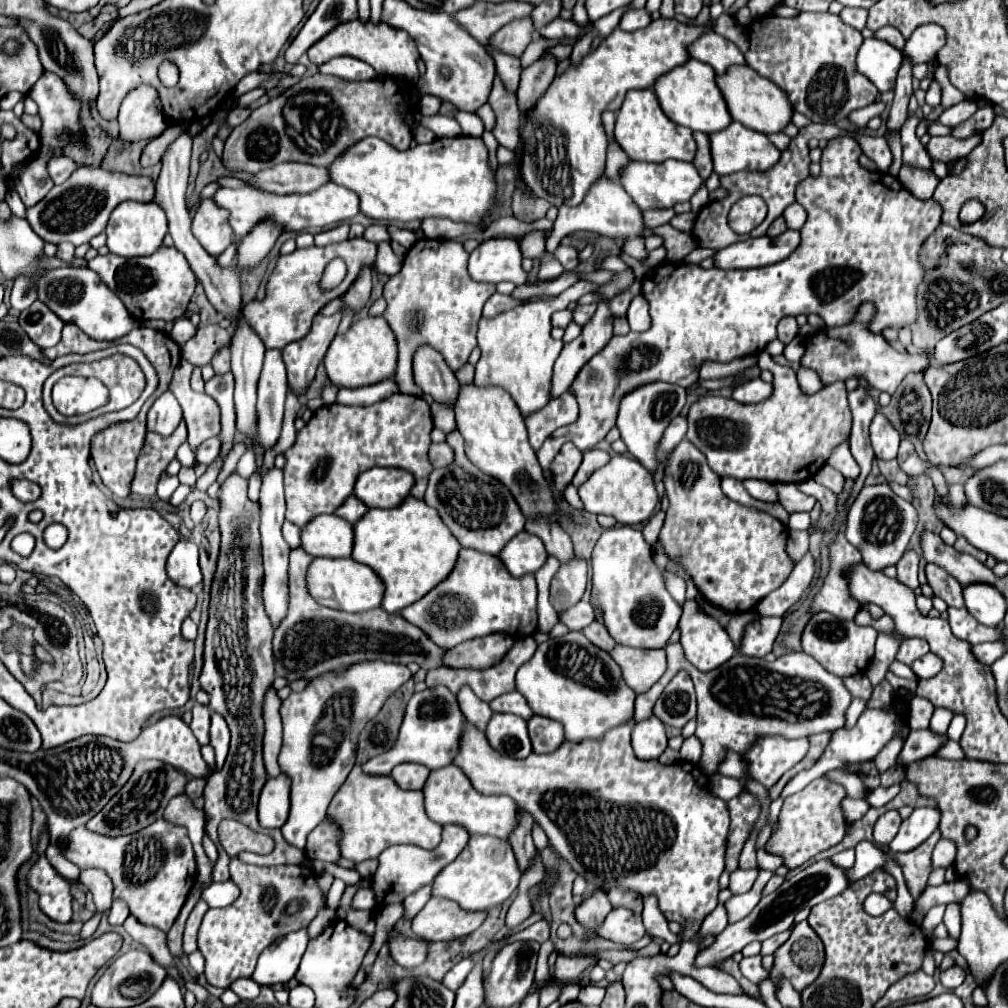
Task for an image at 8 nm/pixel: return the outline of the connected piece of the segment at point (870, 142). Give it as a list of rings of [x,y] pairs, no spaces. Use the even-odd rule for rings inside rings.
[[[855,136],[861,144],[861,150],[867,158],[871,158],[881,172],[887,172],[893,164],[893,154],[883,138],[871,138],[871,136]]]

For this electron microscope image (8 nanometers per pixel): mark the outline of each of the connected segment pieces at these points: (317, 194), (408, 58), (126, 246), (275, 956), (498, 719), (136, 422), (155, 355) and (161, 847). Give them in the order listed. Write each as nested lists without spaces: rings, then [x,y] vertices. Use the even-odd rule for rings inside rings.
[[[327,182],[323,188],[309,192],[309,194],[267,194],[267,192],[255,192],[255,190],[231,190],[231,188],[219,188],[213,196],[213,202],[225,210],[229,210],[229,224],[237,238],[245,236],[253,224],[259,220],[273,216],[277,224],[283,226],[283,230],[307,230],[311,226],[331,226],[345,222],[359,214],[359,196],[343,186],[337,186],[335,182]]]
[[[359,18],[343,22],[343,24],[335,26],[331,32],[327,32],[319,42],[315,42],[315,46],[311,46],[311,50],[307,50],[307,54],[309,54],[309,60],[317,66],[335,56],[353,56],[353,58],[359,58],[359,60],[371,64],[379,74],[405,78],[411,82],[417,82],[417,78],[419,78],[419,72],[417,72],[419,52],[417,52],[415,42],[411,40],[411,36],[405,30],[393,28],[385,22],[373,24],[371,20],[361,22]]]
[[[121,202],[105,228],[107,232],[107,248],[117,256],[151,256],[155,250],[161,248],[163,238],[167,234],[167,218],[163,208],[155,202]]]
[[[301,928],[297,932],[289,932],[287,936],[273,942],[261,956],[259,964],[253,972],[253,980],[257,984],[277,984],[287,982],[295,976],[301,956],[307,948],[307,928]]]
[[[495,714],[487,726],[489,744],[503,756],[527,758],[531,750],[531,740],[527,734],[527,722],[515,714]]]
[[[147,400],[141,408],[141,412],[137,414],[137,418],[129,420],[129,422],[117,422],[107,426],[105,430],[97,432],[91,440],[91,458],[95,462],[95,468],[103,480],[103,484],[119,498],[127,498],[131,494],[131,482],[135,478],[135,468],[137,468],[137,458],[143,450],[145,444],[145,418],[147,418],[147,410],[151,408],[153,400]]]
[[[145,326],[131,330],[119,342],[127,342],[127,344],[133,344],[143,350],[147,360],[155,366],[155,370],[159,374],[159,388],[155,390],[155,394],[161,396],[169,388],[173,372],[181,360],[179,346],[169,338],[169,334],[163,334],[159,330],[151,330]]]
[[[163,818],[155,820],[151,826],[143,828],[141,832],[119,836],[119,838],[99,836],[89,832],[85,826],[79,826],[63,840],[59,848],[69,862],[79,866],[80,871],[89,868],[105,870],[107,876],[113,880],[115,898],[123,898],[131,914],[139,922],[157,926],[165,932],[169,932],[169,928],[173,926],[197,878],[195,854],[191,840],[187,836],[187,828],[171,826]],[[177,846],[183,848],[181,856],[175,854]]]

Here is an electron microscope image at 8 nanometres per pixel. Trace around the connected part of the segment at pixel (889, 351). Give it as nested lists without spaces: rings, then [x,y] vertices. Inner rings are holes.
[[[863,302],[849,324],[821,328],[819,332],[807,338],[805,354],[801,356],[801,366],[815,370],[823,386],[829,386],[833,382],[845,382],[855,376],[867,382],[869,388],[893,394],[901,384],[901,380],[909,372],[919,372],[927,360],[923,356],[911,356],[891,348],[891,344],[885,340],[883,334],[873,334],[869,330],[873,318],[875,318],[875,304]]]

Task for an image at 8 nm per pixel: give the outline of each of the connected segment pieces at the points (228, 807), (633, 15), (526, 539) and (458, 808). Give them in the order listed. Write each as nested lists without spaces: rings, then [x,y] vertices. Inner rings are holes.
[[[231,472],[229,478],[221,484],[219,490],[219,530],[221,530],[221,548],[217,570],[211,584],[211,600],[209,600],[209,622],[205,632],[205,650],[203,650],[203,668],[201,668],[201,688],[209,694],[209,706],[213,712],[221,712],[227,720],[231,730],[231,750],[225,760],[223,772],[211,774],[207,786],[203,790],[205,798],[205,814],[207,814],[207,834],[215,842],[219,850],[219,858],[213,864],[213,882],[227,882],[229,880],[229,862],[231,856],[219,846],[217,840],[217,826],[223,818],[239,820],[241,824],[249,826],[251,830],[265,830],[257,822],[257,798],[263,788],[263,780],[267,780],[267,772],[261,758],[261,740],[263,740],[263,716],[261,716],[261,702],[267,684],[275,678],[275,664],[273,664],[273,628],[267,620],[263,600],[261,600],[261,584],[263,584],[263,566],[261,566],[261,540],[259,540],[259,524],[261,524],[261,504],[249,500],[247,496],[247,478]]]
[[[629,10],[629,12],[623,14],[619,28],[627,30],[627,32],[633,32],[633,30],[645,28],[649,22],[651,22],[651,16],[649,16],[647,10]]]
[[[521,532],[517,534],[507,548],[503,548],[503,564],[513,576],[525,576],[525,574],[535,574],[545,562],[547,562],[547,550],[539,536]]]
[[[451,764],[439,770],[433,770],[427,786],[423,788],[425,794],[425,810],[427,816],[439,824],[457,824],[463,826],[469,834],[487,834],[501,840],[509,840],[511,832],[519,824],[521,810],[509,796],[485,796],[477,792],[471,784],[471,780],[465,776],[465,772]]]

